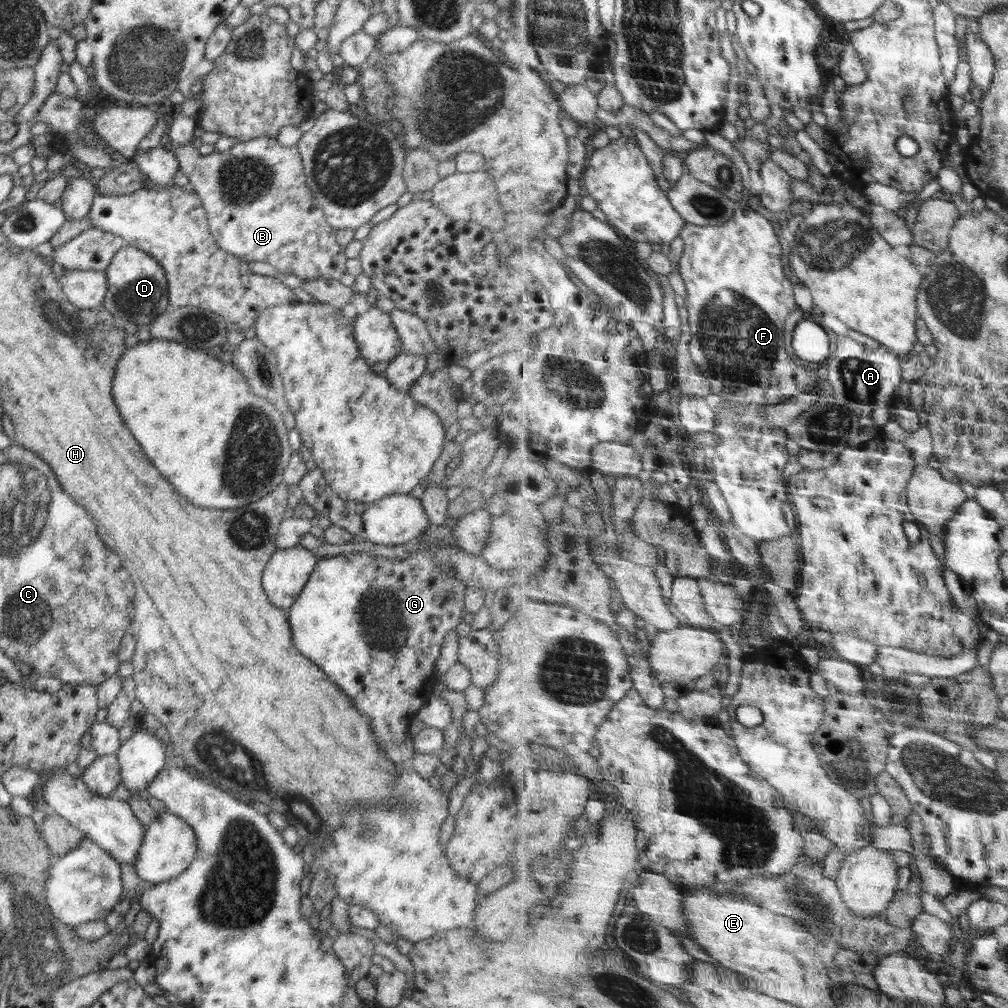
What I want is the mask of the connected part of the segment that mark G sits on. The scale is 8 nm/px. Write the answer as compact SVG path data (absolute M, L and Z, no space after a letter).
M416 551L404 561L348 553L319 559L298 600L286 610L293 645L352 699L360 714L371 720L381 750L395 766L408 766L414 756L409 726L419 708L433 697L433 689L439 683L435 662L444 636L462 622L467 592L468 586L458 581L456 569L442 569L428 553Z

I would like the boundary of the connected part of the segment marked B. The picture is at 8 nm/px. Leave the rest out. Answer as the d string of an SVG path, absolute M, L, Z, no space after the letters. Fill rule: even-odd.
M260 136L254 140L237 143L226 152L202 156L197 143L174 147L165 146L179 162L179 170L188 177L194 193L202 201L202 207L207 213L207 222L216 244L226 252L241 258L246 262L268 262L280 273L294 274L303 280L327 279L340 281L346 273L346 255L344 248L336 240L337 228L328 225L324 212L317 204L315 196L307 187L306 175L297 146L286 148L276 139ZM308 234L318 234L314 244L306 244Z

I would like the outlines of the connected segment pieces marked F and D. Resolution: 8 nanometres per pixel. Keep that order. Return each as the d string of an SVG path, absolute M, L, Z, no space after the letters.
M739 205L737 212L735 213L734 218L730 220L727 224L721 225L721 226L712 226L712 227L702 227L698 226L696 224L688 223L687 227L684 228L684 231L681 234L681 238L685 241L685 249L684 253L681 257L680 261L680 273L682 274L682 277L684 278L684 281L686 282L688 297L686 298L686 307L689 310L689 330L691 330L692 339L689 344L689 349L691 350L693 360L698 365L699 370L704 373L705 375L708 375L708 377L711 379L711 382L714 385L713 392L714 392L714 399L725 399L726 401L736 401L737 403L744 403L746 406L763 406L763 405L778 405L782 404L788 400L790 400L794 396L798 396L801 394L804 394L806 392L814 392L816 390L816 386L818 386L818 374L808 374L808 370L802 370L802 366L800 364L796 364L792 358L790 358L790 354L788 354L788 338L786 338L786 320L788 320L788 316L794 312L794 310L798 310L800 307L799 304L796 303L796 297L795 297L795 286L794 282L788 278L788 274L786 274L786 268L784 268L784 258L782 258L782 254L786 254L787 252L782 252L782 250L787 250L786 248L782 248L782 244L780 244L780 239L778 238L778 232L776 232L776 228L772 226L774 222L770 222L764 214L760 214L760 212L755 212L752 210L747 210L744 206Z
M130 245L120 248L106 267L105 275L108 292L101 307L122 321L131 321L149 330L151 322L170 307L164 269L157 260L139 248Z

